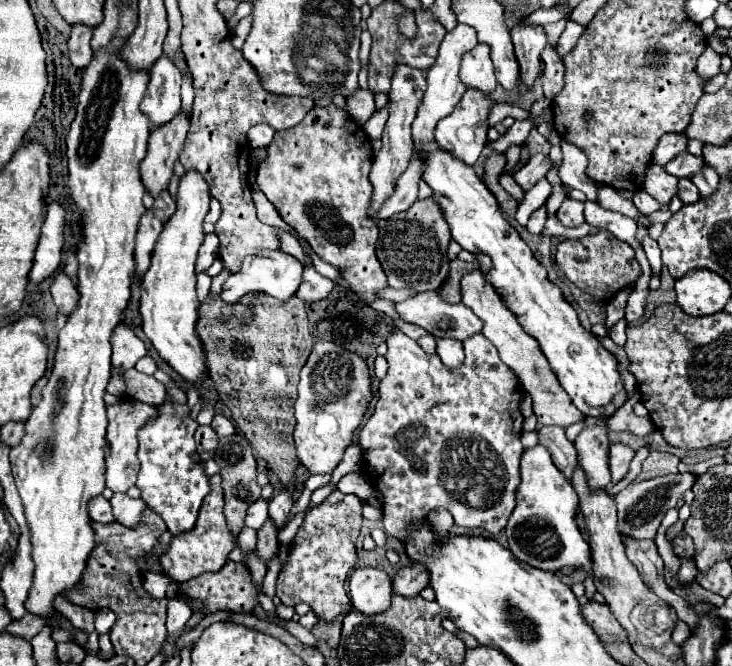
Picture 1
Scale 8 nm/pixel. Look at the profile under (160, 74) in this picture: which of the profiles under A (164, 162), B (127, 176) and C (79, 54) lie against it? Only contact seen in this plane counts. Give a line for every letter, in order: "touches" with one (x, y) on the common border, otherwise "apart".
A: touches (166, 123)
B: touches (141, 101)
C: apart

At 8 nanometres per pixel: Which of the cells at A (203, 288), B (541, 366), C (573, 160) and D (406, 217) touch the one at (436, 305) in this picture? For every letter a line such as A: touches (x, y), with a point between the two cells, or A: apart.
A: apart
B: touches (473, 313)
C: apart
D: touches (426, 290)

